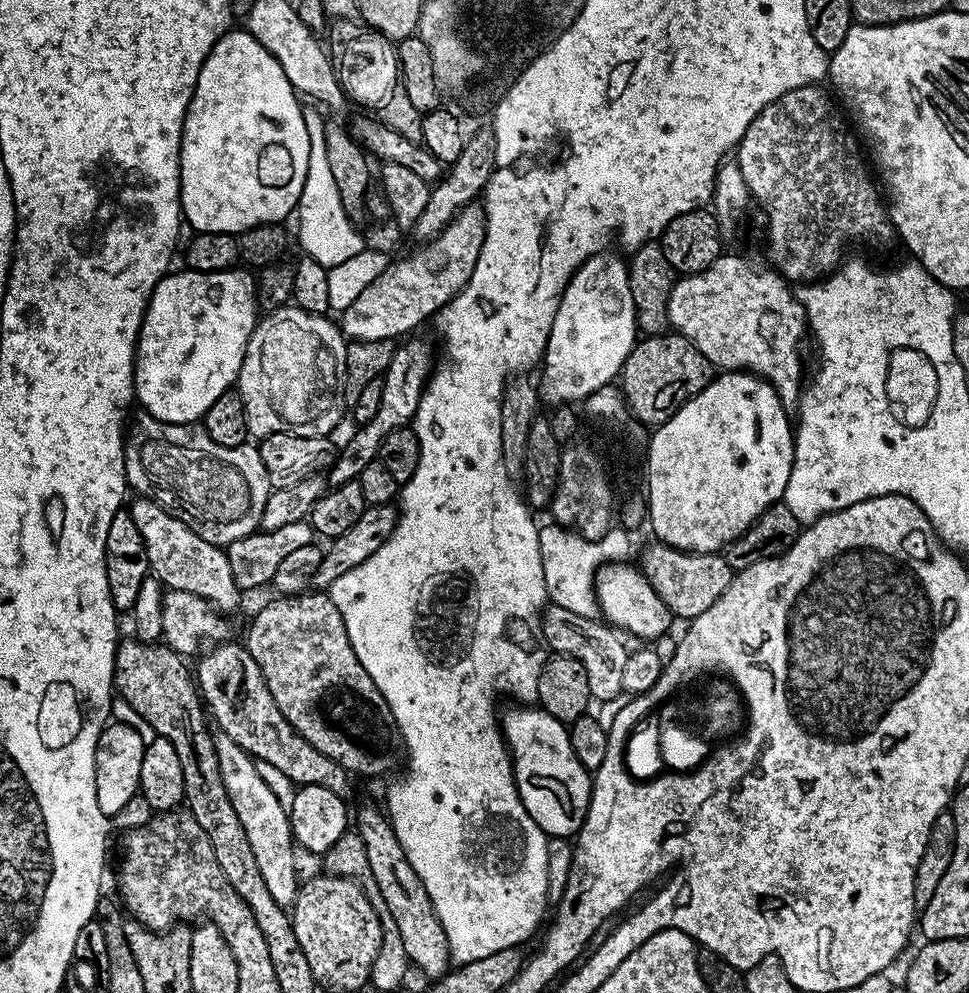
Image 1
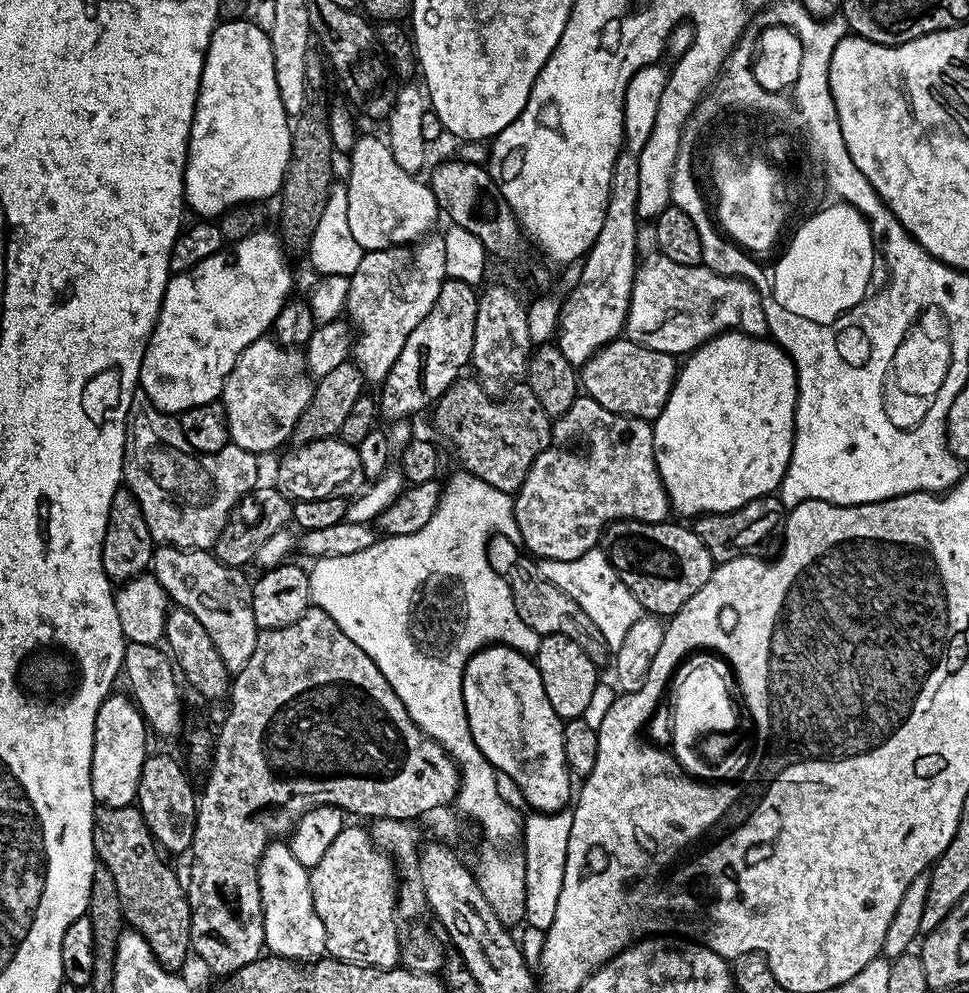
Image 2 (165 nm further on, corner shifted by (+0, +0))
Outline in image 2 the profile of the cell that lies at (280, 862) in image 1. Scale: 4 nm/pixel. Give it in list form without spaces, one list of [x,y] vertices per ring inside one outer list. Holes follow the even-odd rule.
[[[269,843],[256,870],[264,911],[264,943],[273,956],[297,962],[315,962],[326,952],[326,926],[314,910],[309,869],[294,858],[287,843]]]

